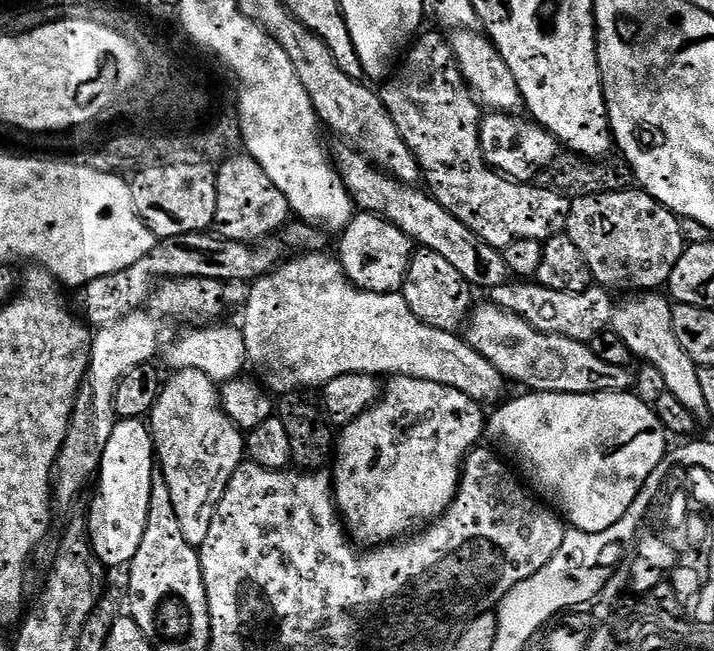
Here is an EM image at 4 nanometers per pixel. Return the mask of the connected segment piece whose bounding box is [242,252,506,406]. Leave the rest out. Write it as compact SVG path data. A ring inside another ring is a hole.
M320 252L293 255L293 260L285 259L279 267L251 285L252 293L244 308L242 331L249 361L256 366L255 375L269 393L319 389L346 374L366 374L377 378L409 376L438 382L442 386L457 388L484 406L488 406L491 400L501 399L499 396L506 387L504 377L491 362L468 345L467 339L455 332L443 332L424 324L410 310L403 295L383 296L362 291L349 280L339 259L331 260L324 255Z

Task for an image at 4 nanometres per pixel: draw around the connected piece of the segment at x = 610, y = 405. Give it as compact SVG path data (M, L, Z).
M631 391L583 392L582 394L532 392L531 394L524 395L528 396L520 396L517 400L510 401L509 404L501 403L499 405L501 408L496 412L496 424L500 427L501 438L524 459L524 468L528 471L529 478L532 479L533 485L531 484L531 487L535 489L541 497L552 495L553 498L568 511L568 516L566 515L567 523L571 525L575 531L607 533L609 530L614 529L617 522L628 513L630 506L638 498L638 494L643 490L647 480L653 479L653 477L657 475L658 469L665 463L664 455L668 452L668 440L670 441L670 436L663 422L656 417L655 407L646 402L642 402L639 396L633 394Z

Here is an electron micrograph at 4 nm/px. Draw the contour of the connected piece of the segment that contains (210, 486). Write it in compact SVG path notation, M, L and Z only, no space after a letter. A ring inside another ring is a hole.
M198 371L177 373L172 379L161 387L160 397L150 413L152 441L156 444L159 471L166 478L166 486L170 486L170 502L174 502L174 514L178 514L182 538L186 538L186 542L198 550L210 534L210 522L214 522L216 507L222 502L232 475L245 463L246 436L228 415L217 381Z

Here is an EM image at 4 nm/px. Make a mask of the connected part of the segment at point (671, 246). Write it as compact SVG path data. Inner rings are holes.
M643 190L603 192L597 196L578 196L572 200L566 234L582 250L586 266L592 271L593 281L605 290L629 288L629 293L640 294L645 290L660 290L667 285L670 274L682 258L686 247L684 232L680 229L681 217L662 206L650 193Z

